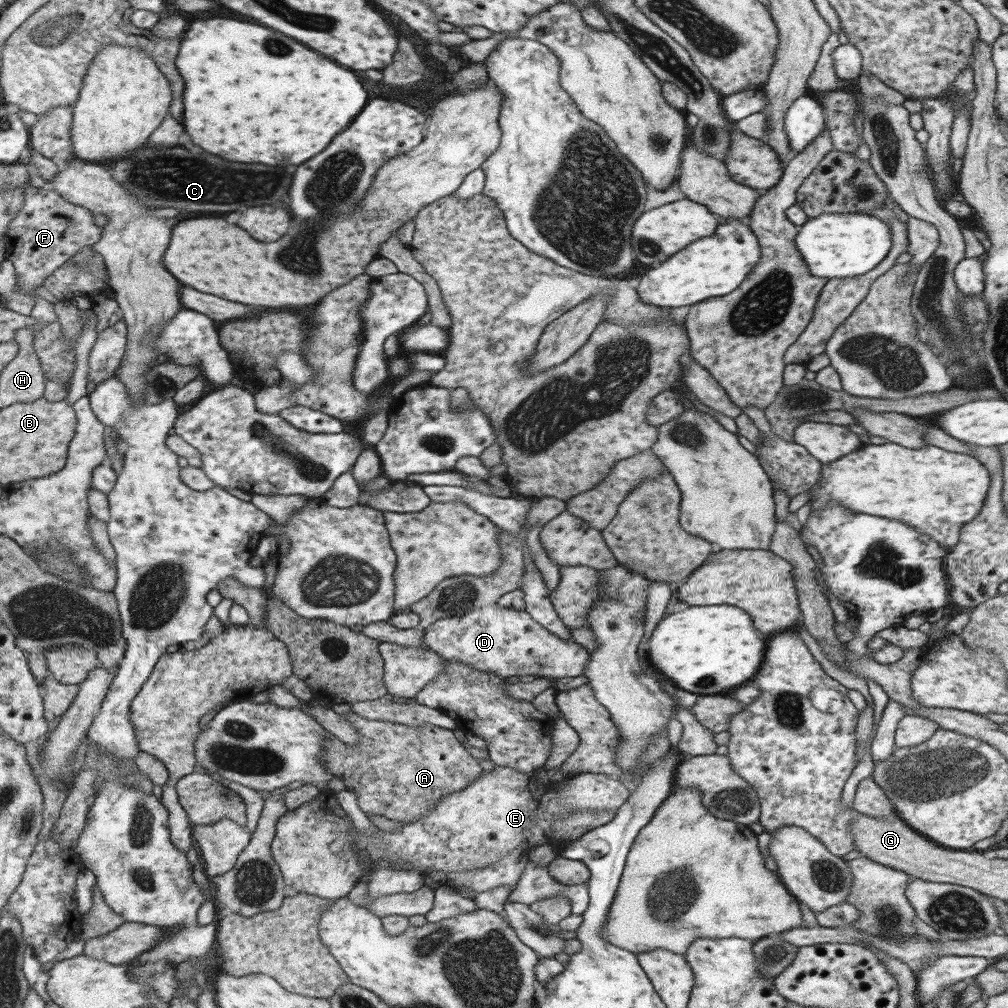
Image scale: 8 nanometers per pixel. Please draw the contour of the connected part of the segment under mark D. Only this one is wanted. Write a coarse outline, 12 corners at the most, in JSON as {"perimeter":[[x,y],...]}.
{"perimeter":[[497,604],[423,643],[497,677],[580,677],[589,652]]}

